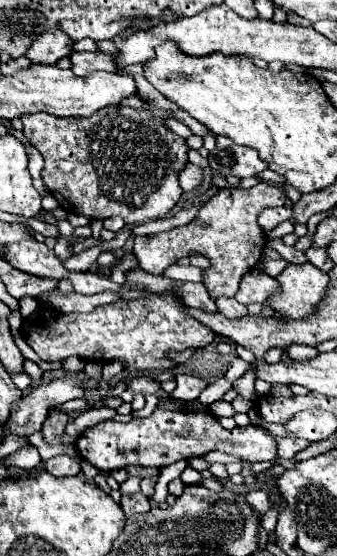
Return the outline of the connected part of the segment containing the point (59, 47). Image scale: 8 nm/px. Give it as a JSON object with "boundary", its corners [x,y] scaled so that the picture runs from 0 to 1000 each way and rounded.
{"boundary":[[[187,54],[128,58],[80,90],[80,104],[104,115],[169,115],[175,104],[211,101],[217,72]]]}

